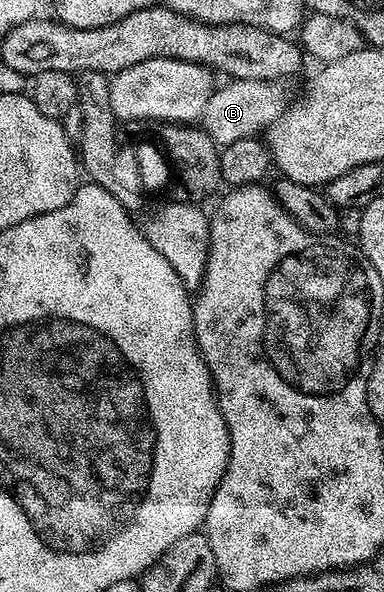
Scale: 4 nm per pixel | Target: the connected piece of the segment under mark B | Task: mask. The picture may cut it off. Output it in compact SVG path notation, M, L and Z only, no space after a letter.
M233 79L226 87L218 86L207 101L207 109L201 114L200 126L221 149L230 146L233 141L260 136L285 112L285 85L279 79Z

